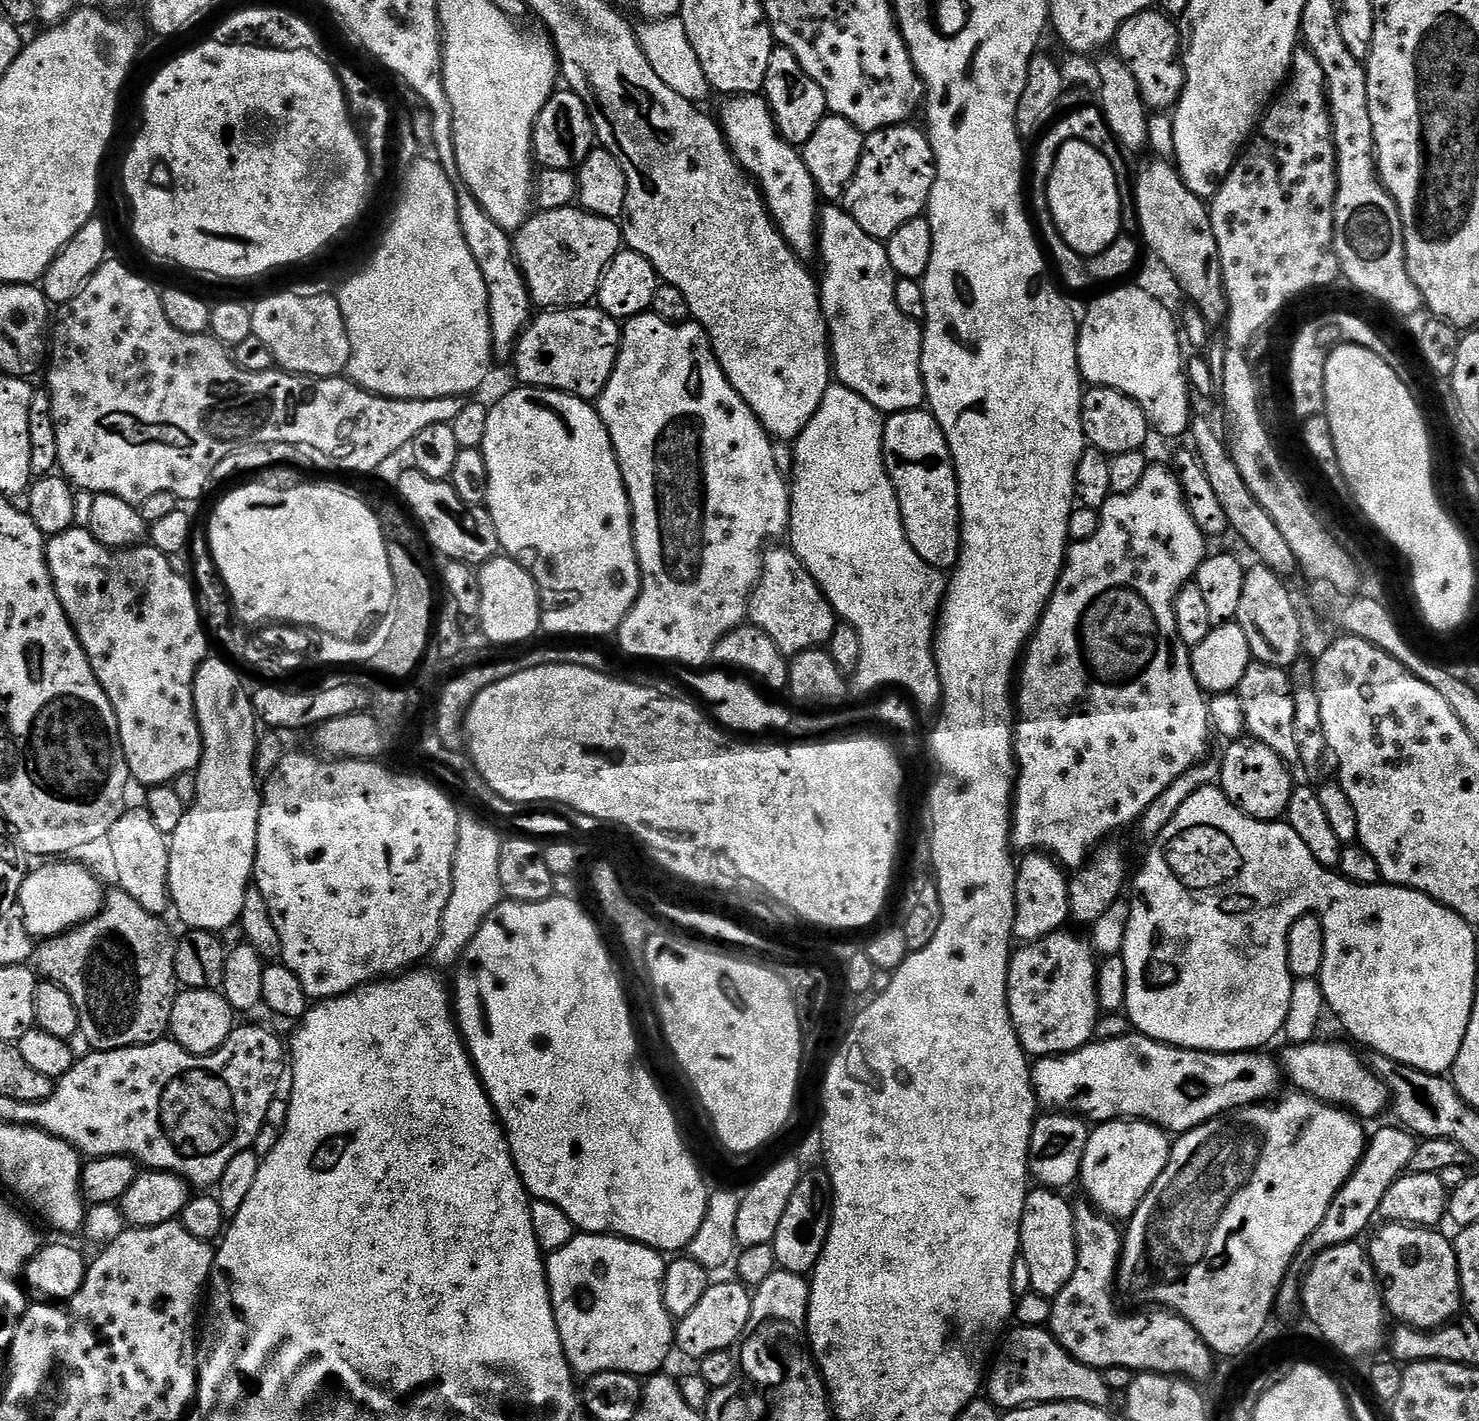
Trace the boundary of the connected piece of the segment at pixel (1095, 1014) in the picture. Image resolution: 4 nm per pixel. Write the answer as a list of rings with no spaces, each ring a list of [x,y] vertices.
[[[1068,931],[1017,947],[1008,961],[1010,1018],[1020,1044],[1032,1058],[1076,1052],[1097,1035],[1096,1019],[1102,1016],[1096,997],[1098,960],[1085,937]]]

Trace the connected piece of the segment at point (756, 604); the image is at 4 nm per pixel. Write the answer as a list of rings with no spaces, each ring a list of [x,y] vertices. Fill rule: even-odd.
[[[784,546],[784,548],[769,547],[765,551],[764,571],[750,601],[750,620],[757,628],[770,634],[770,638],[774,638],[776,645],[785,654],[805,652],[811,648],[824,648],[830,642],[838,623],[838,617],[832,611],[832,603],[824,597],[824,592],[816,585],[814,577],[808,573],[804,563],[788,546]]]

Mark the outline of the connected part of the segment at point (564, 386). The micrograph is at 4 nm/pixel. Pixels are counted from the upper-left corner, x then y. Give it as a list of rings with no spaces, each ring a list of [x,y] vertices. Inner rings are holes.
[[[598,306],[544,310],[531,317],[514,345],[521,385],[552,388],[592,402],[602,395],[620,353],[621,325]]]

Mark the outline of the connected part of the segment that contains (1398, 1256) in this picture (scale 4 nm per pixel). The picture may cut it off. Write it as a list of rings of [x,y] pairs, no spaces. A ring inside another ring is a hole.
[[[1391,1222],[1383,1226],[1371,1233],[1372,1241],[1366,1244],[1366,1251],[1380,1282],[1387,1311],[1395,1319],[1397,1316],[1400,1324],[1409,1324],[1411,1328],[1427,1330],[1447,1324],[1462,1308],[1460,1271],[1453,1241],[1431,1228]]]

